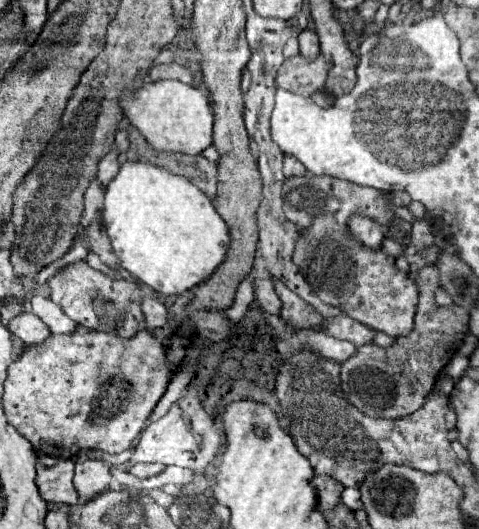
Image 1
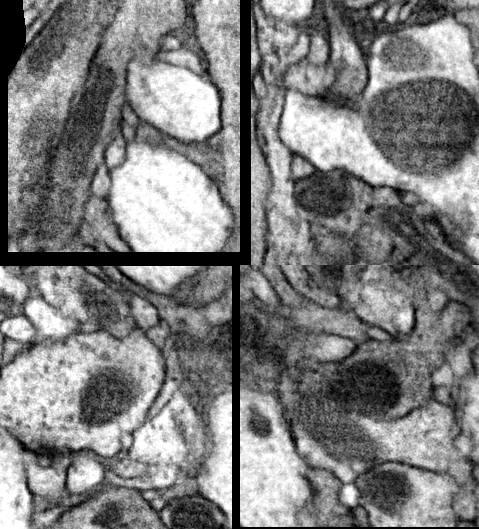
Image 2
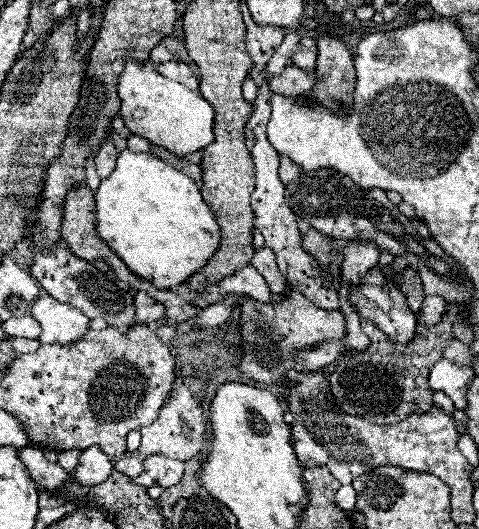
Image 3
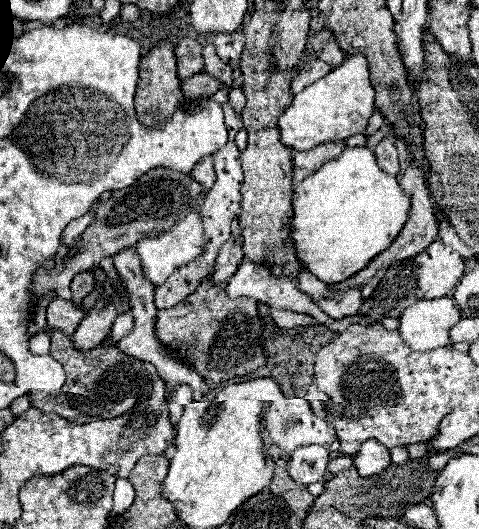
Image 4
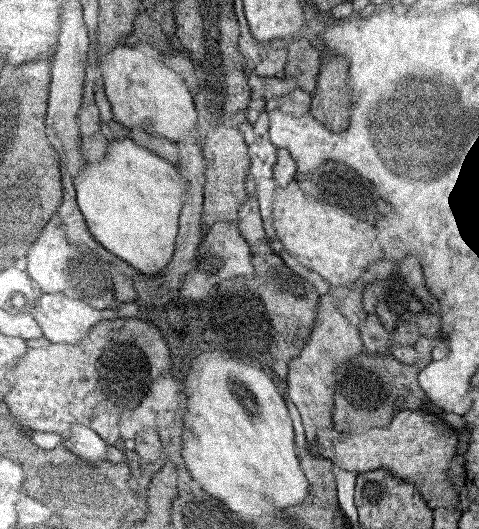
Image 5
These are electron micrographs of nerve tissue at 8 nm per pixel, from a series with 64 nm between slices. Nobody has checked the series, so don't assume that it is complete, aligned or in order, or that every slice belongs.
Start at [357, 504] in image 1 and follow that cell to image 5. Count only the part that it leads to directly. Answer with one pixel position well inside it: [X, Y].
[347, 483]

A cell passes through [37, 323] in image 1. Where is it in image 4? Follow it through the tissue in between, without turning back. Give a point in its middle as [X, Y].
[465, 330]

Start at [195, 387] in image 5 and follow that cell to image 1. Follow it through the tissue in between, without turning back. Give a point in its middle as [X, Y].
[268, 486]

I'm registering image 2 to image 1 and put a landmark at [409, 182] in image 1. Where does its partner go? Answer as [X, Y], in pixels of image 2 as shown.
[420, 182]

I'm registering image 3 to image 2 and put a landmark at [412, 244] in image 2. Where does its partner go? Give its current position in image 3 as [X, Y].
[401, 244]

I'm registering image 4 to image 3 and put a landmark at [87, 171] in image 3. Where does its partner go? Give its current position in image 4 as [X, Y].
[404, 173]

